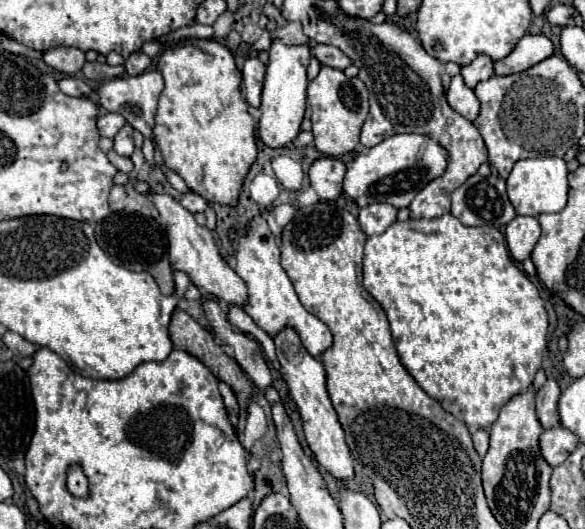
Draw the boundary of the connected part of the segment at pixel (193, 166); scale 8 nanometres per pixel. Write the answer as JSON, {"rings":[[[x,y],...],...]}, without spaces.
{"rings":[[[187,39],[161,53],[159,69],[165,79],[165,89],[155,113],[153,143],[161,151],[165,165],[181,175],[187,187],[209,203],[237,205],[243,191],[243,179],[257,159],[257,127],[249,113],[249,103],[241,95],[241,71],[237,69],[231,51],[215,39]]]}

